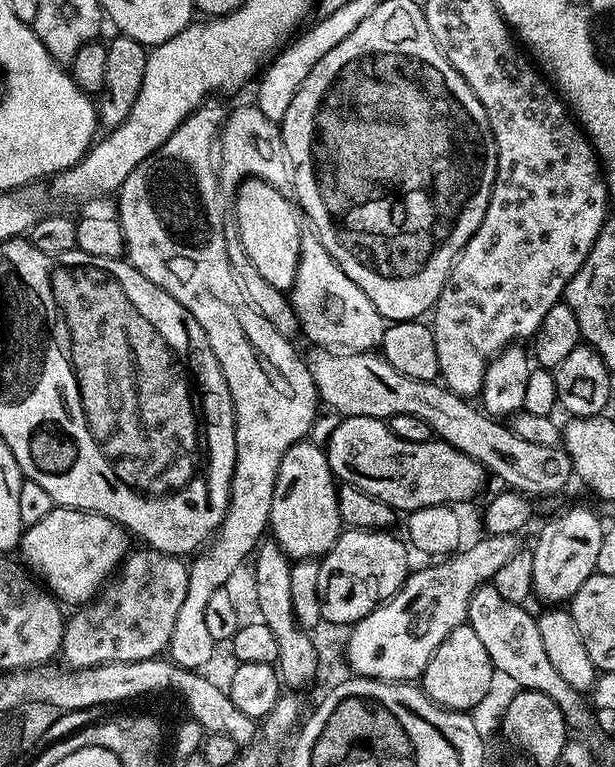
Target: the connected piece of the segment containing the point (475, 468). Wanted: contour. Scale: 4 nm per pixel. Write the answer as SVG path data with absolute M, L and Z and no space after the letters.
M346 416L341 419L339 426L334 430L334 434L330 434L328 443L326 445L328 454L328 465L332 471L333 476L337 481L354 486L358 490L362 490L366 494L370 494L374 498L378 498L382 502L386 502L397 513L409 514L414 511L422 510L423 507L438 506L439 504L456 506L459 500L468 500L480 487L484 484L484 476L486 477L486 470L474 458L470 458L466 454L462 454L452 445L447 444L445 440L433 438L426 442L406 442L406 438L398 438L398 434L394 434L388 428L387 423L378 418L370 418L369 416Z

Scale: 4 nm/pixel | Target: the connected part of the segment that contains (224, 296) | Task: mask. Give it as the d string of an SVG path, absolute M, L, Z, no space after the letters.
M209 98L200 107L193 110L180 123L178 130L174 130L174 134L170 134L170 138L166 138L166 142L162 142L162 146L158 146L158 150L154 150L154 154L150 154L150 158L146 158L144 164L138 165L134 170L134 174L130 174L130 178L126 178L126 182L122 182L118 193L118 199L120 199L118 219L120 221L120 229L124 235L124 251L128 263L136 267L143 276L150 278L150 282L154 282L154 286L162 286L162 290L166 290L166 294L178 298L178 302L182 302L182 306L186 306L186 310L190 314L194 314L194 318L198 318L198 326L202 326L202 330L206 330L206 338L212 343L214 358L218 358L220 369L226 378L226 386L230 390L230 398L232 399L232 409L236 415L236 461L234 462L234 470L232 471L232 489L230 490L228 509L224 515L223 522L216 529L216 535L212 537L207 547L195 553L194 559L188 564L186 598L182 601L182 606L178 610L178 619L174 621L174 634L170 638L166 649L167 655L170 657L172 663L177 664L179 668L190 668L193 670L203 669L203 664L208 664L212 660L214 641L210 638L208 631L206 631L206 605L210 602L210 597L214 594L214 590L222 588L227 582L227 579L230 578L230 574L238 566L244 564L255 553L258 545L261 543L262 537L269 527L268 519L270 518L270 506L274 498L274 482L278 478L278 466L282 462L282 454L286 454L286 450L290 450L290 446L294 446L311 433L312 423L315 422L318 415L318 407L316 408L316 404L318 405L316 387L312 381L312 375L308 369L305 357L303 355L299 356L296 353L296 348L292 345L295 343L289 337L278 334L278 330L274 330L274 326L270 326L270 322L266 322L266 318L262 318L262 314L258 314L258 310L252 307L252 303L248 300L248 294L241 286L239 278L236 277L236 271L232 269L232 263L229 262L228 255L226 254L226 238L224 237L226 213L220 209L220 188L222 189L222 184L218 179L217 165L214 163L214 149L218 144L220 129L224 127L226 108L223 108L216 100L219 99Z

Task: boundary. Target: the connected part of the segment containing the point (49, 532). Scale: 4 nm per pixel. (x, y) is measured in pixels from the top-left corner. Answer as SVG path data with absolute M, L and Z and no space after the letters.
M56 506L50 514L46 514L46 518L25 527L18 556L29 573L43 581L61 605L83 606L124 563L124 557L130 551L128 540L130 541L129 533L108 516Z

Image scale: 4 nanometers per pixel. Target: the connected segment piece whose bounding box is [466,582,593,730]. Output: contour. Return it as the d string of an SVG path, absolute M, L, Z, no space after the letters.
M490 582L475 588L468 602L468 618L466 623L478 634L482 646L486 646L486 654L490 654L490 662L497 673L509 676L521 689L546 694L558 706L564 715L564 722L569 729L584 728L591 722L593 713L589 705L582 701L582 693L574 690L562 679L562 674L554 670L550 658L546 658L546 650L542 647L542 638L538 635L536 616L527 612L524 604L506 602L502 594Z

